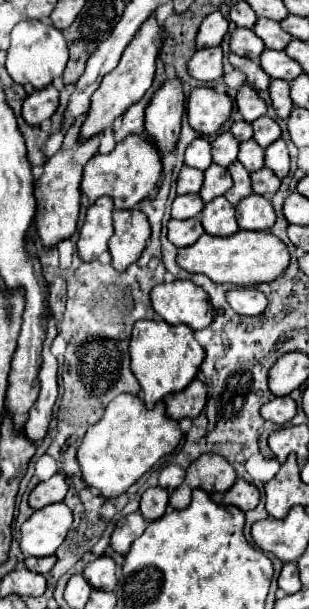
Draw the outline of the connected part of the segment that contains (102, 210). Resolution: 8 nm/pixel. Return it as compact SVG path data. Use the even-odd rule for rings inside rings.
M101 197L97 203L89 207L77 239L77 251L83 261L93 261L103 251L107 251L107 241L113 235L111 215L113 215L111 197Z

